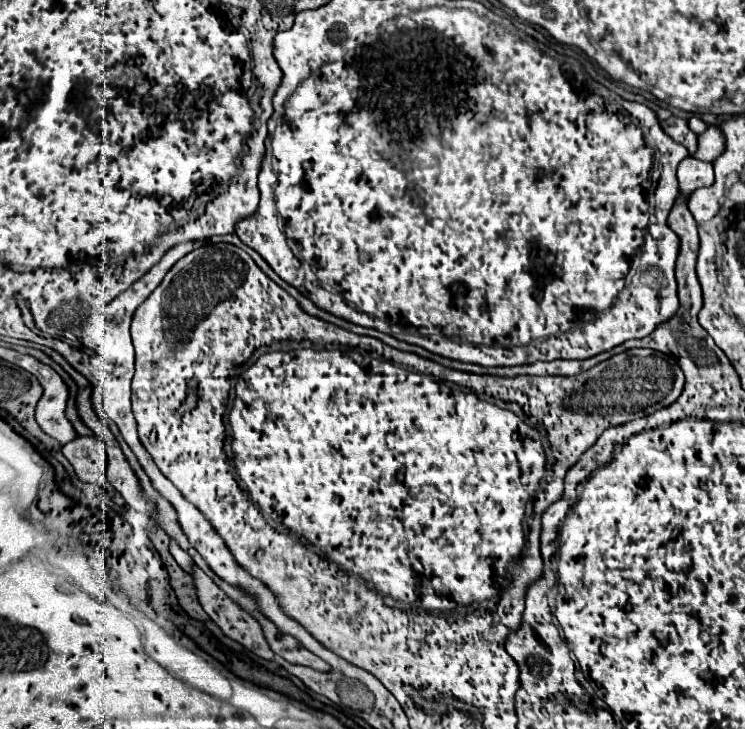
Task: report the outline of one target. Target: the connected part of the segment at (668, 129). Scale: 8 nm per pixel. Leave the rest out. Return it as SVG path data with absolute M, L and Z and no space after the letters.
M656 106L656 114L658 114L658 120L660 120L662 130L664 130L672 140L676 140L676 142L680 142L682 146L686 146L690 154L694 154L698 142L696 142L696 134L688 128L688 122L682 120L682 118L678 118L678 116L674 116L670 110L658 108L658 106Z

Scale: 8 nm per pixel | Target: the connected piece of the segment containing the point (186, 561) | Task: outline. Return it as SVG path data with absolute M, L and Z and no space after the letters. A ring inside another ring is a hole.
M174 540L170 541L169 551L178 563L178 565L185 572L190 573L192 571L192 558L188 555L188 553L184 552L184 550L182 550Z

